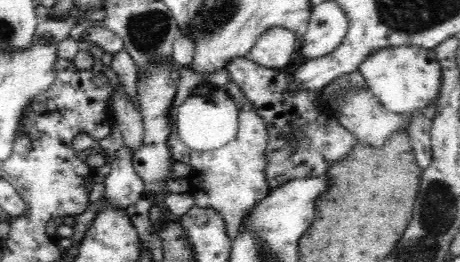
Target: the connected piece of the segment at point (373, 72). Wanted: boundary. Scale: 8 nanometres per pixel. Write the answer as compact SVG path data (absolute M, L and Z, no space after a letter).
M392 46L383 47L367 55L363 63L360 63L358 72L364 78L365 85L378 97L378 101L392 113L405 114L406 112L421 111L430 102L437 99L442 79L442 68L436 60L435 51L418 46Z

